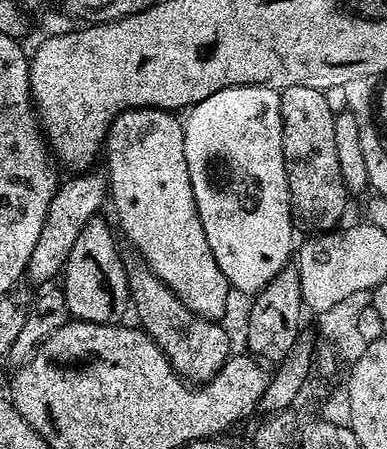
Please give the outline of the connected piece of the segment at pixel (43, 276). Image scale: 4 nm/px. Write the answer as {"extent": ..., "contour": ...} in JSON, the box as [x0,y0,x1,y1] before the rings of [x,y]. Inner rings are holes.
{"extent":[27,175,106,287],"contour":[[[72,175],[68,182],[61,184],[56,190],[54,199],[46,211],[46,219],[42,227],[42,235],[38,235],[38,243],[34,243],[34,251],[28,260],[27,280],[32,280],[36,287],[44,287],[61,276],[64,265],[68,262],[70,247],[74,247],[74,239],[78,239],[78,231],[86,227],[91,217],[101,212],[100,204],[106,201],[106,185],[103,180],[92,175]]]}

